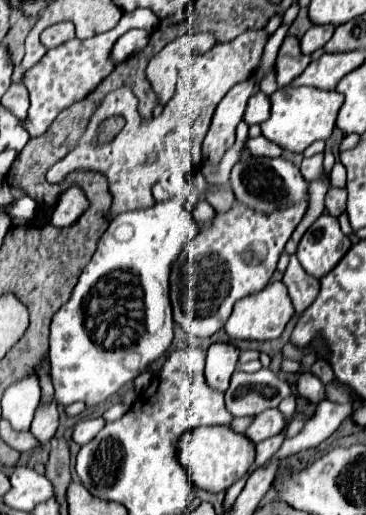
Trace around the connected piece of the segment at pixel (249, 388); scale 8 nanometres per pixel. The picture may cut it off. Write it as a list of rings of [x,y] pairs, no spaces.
[[[259,369],[255,373],[235,371],[231,385],[225,391],[227,409],[235,417],[259,415],[269,407],[277,407],[285,397],[291,397],[293,389],[287,381],[279,381],[271,369]]]

